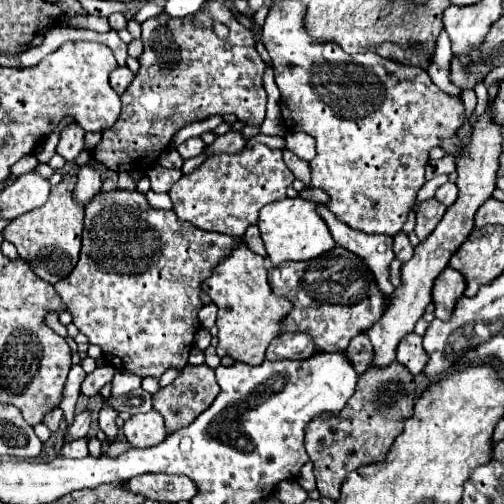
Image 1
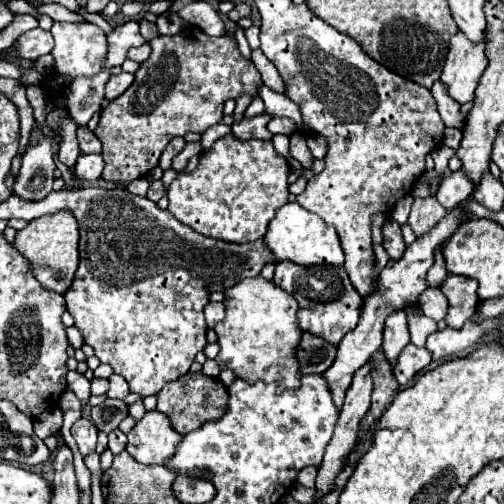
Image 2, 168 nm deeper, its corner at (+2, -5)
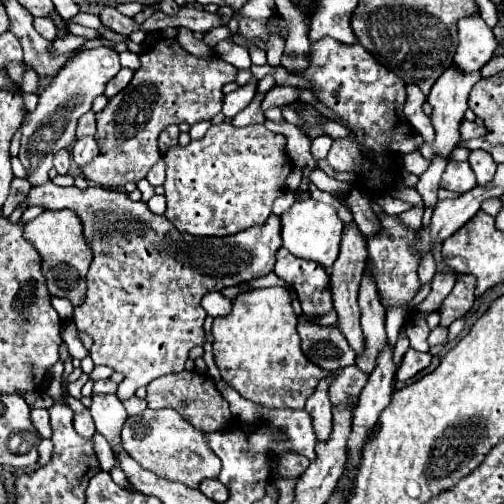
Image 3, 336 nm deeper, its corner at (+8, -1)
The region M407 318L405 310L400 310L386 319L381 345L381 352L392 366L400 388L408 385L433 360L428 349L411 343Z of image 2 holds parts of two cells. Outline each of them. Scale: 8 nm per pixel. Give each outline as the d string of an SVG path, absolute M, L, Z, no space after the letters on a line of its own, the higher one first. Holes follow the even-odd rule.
M400 310L386 319L381 352L392 368L396 365L402 350L411 342L407 318L405 310Z
M411 342L406 345L393 367L394 377L400 388L408 385L408 382L412 381L419 371L430 365L432 360L433 357L428 349L417 347Z

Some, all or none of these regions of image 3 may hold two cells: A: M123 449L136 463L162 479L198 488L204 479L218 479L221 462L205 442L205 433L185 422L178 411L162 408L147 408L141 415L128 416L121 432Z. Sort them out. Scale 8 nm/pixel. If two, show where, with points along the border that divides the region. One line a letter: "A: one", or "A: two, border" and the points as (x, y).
A: one

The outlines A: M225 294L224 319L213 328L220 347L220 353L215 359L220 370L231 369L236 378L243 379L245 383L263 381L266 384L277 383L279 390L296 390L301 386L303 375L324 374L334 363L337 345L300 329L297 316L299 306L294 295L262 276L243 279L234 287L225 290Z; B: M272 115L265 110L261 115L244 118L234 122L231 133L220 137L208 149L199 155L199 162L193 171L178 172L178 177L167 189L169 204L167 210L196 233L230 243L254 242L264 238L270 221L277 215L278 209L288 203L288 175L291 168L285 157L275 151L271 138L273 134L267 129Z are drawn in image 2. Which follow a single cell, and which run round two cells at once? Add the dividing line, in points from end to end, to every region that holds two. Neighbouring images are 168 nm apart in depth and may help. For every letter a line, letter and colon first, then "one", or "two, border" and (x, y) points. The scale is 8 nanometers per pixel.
A: two, border (303, 332), (296, 348), (299, 370), (303, 374)
B: two, border (231, 133), (241, 139), (262, 138), (270, 140)

